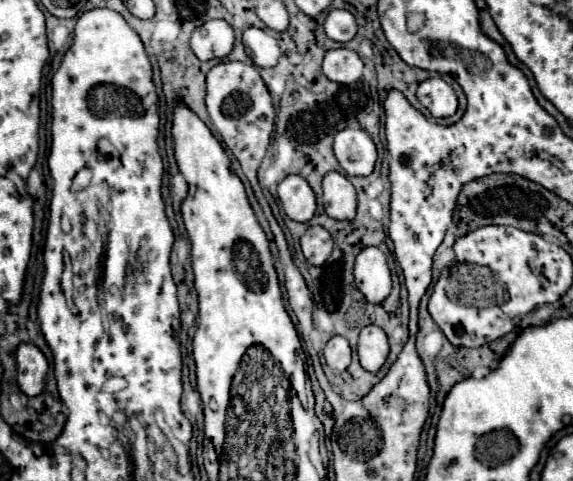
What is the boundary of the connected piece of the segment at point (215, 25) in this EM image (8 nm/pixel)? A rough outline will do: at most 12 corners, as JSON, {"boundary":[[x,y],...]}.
{"boundary":[[226,21],[194,29],[190,47],[200,61],[232,51],[234,31]]}

